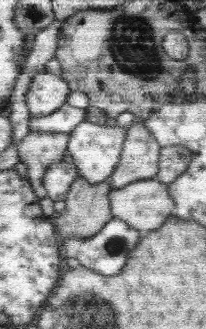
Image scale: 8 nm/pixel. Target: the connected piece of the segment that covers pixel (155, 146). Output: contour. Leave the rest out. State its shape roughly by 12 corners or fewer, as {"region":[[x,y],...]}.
{"region":[[143,123],[127,129],[109,178],[120,189],[153,179],[160,147]]}

